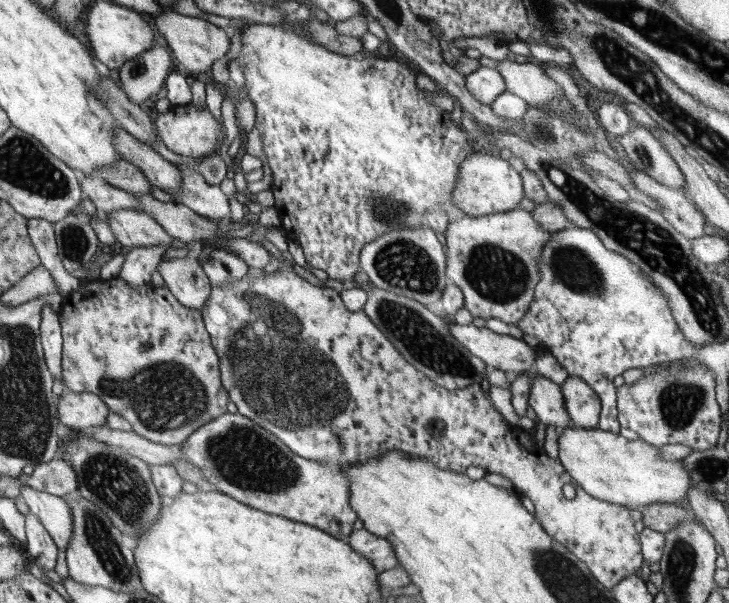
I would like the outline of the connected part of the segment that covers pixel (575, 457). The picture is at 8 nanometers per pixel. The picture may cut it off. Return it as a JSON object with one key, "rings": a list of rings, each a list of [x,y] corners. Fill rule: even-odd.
{"rings":[[[563,428],[559,434],[559,462],[567,474],[575,480],[575,486],[583,488],[599,502],[609,502],[629,510],[641,510],[653,504],[685,506],[691,478],[683,468],[683,462],[669,462],[659,456],[659,448],[641,440],[625,440],[619,434],[603,432],[597,428]]]}

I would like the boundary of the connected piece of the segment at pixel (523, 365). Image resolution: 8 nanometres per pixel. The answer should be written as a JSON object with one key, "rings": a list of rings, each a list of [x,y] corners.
{"rings":[[[473,322],[469,326],[451,324],[449,332],[455,342],[461,342],[469,354],[479,358],[487,368],[515,374],[535,370],[535,348],[527,346],[523,340],[495,334],[485,326],[477,328]]]}

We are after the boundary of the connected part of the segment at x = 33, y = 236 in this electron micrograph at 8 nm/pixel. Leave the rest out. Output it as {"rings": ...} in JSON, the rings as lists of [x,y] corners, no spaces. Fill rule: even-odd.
{"rings":[[[27,220],[27,228],[29,228],[29,240],[33,242],[33,248],[37,248],[37,256],[41,258],[41,266],[45,268],[47,274],[51,274],[59,296],[67,298],[69,292],[77,290],[79,280],[69,276],[69,272],[63,270],[61,260],[57,256],[57,242],[55,242],[55,230],[53,224],[47,220]]]}

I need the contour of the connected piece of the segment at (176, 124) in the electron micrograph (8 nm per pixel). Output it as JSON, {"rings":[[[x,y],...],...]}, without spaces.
{"rings":[[[191,104],[189,106],[169,106],[167,112],[157,114],[153,124],[157,130],[157,140],[161,140],[161,144],[167,146],[167,150],[181,154],[181,156],[199,158],[199,160],[217,152],[217,148],[221,146],[221,138],[225,136],[225,132],[221,132],[221,126],[215,122],[207,106],[201,110],[195,110]]]}

